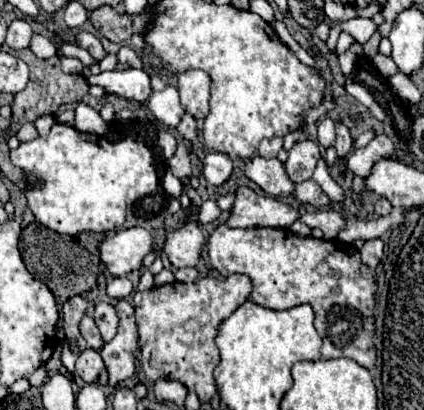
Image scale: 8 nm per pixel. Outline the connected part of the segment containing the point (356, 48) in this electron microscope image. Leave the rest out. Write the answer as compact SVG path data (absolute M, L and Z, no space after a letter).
M356 40L352 42L352 46L350 46L344 54L338 56L338 58L340 58L340 68L342 68L342 72L344 72L346 76L352 74L354 64L356 64L356 60L358 60L360 56L364 56L364 48L362 48L362 44L356 42Z

